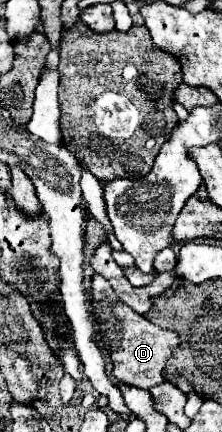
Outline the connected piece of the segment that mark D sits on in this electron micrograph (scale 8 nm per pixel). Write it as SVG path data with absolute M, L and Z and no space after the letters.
M97 273L93 275L91 295L93 295L93 309L101 329L101 337L103 337L105 349L109 351L109 359L113 361L115 379L119 383L127 383L139 389L151 389L153 385L163 383L165 361L167 357L173 355L173 349L177 349L179 345L177 333L161 329L151 321L147 321L143 315L133 313L133 309L121 303L121 299L117 297L109 281Z

